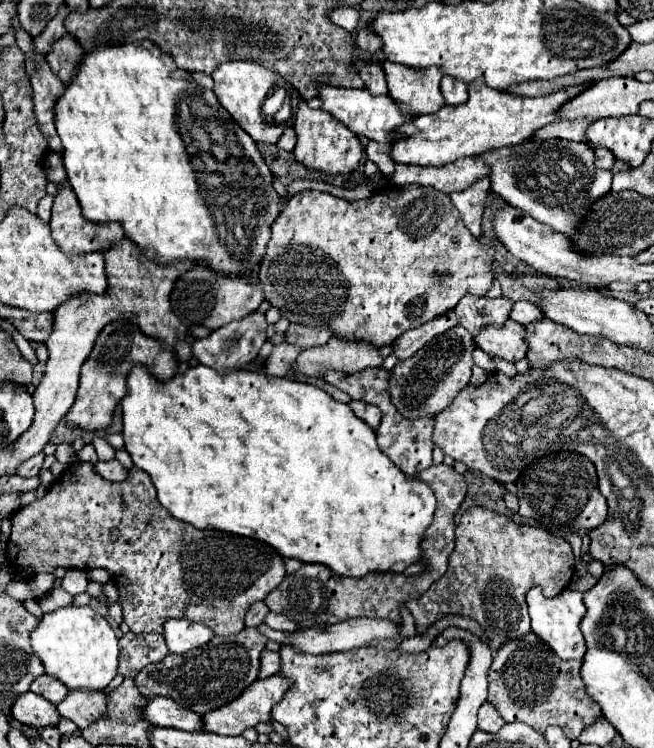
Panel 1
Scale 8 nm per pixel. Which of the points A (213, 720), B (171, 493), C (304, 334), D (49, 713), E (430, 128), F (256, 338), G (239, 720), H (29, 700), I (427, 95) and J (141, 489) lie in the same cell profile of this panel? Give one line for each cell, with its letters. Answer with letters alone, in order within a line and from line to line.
A G
B
C
D H
E
F
I
J

